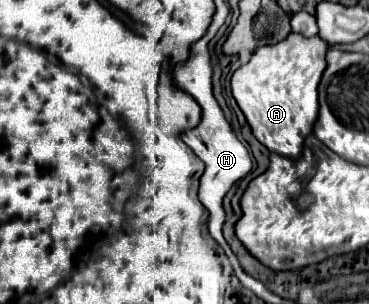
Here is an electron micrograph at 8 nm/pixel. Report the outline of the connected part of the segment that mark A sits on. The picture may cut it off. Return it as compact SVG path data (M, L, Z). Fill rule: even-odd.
M290 33L288 39L268 45L268 47L258 47L252 55L252 59L242 65L234 75L232 75L232 95L242 109L254 137L268 147L272 153L278 153L282 157L298 159L302 153L302 143L304 139L312 133L312 127L318 119L318 83L322 77L322 71L326 69L324 55L328 51L328 43L322 41L320 37L302 37L298 33Z

